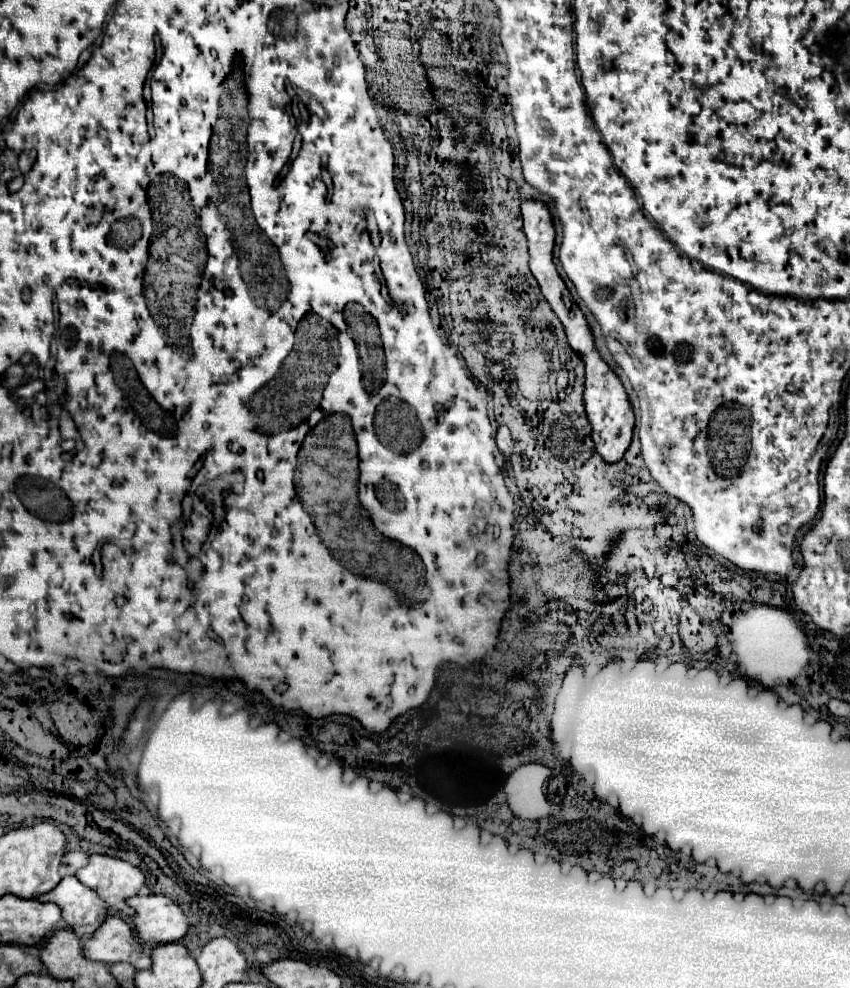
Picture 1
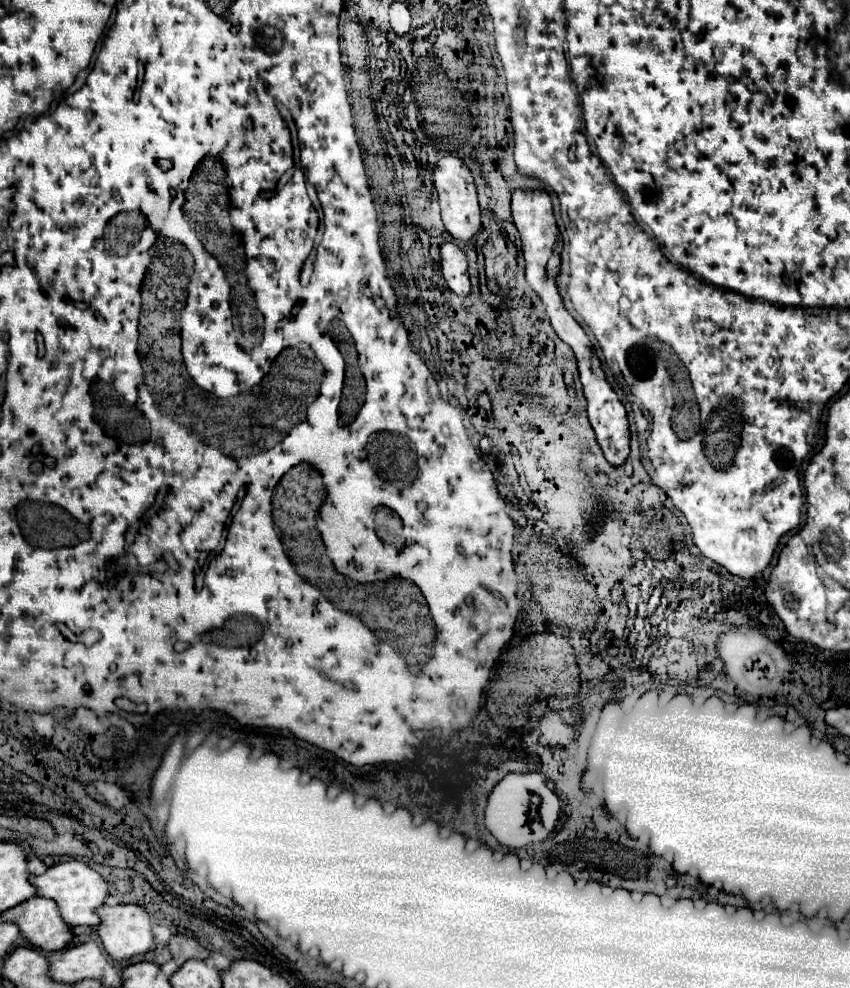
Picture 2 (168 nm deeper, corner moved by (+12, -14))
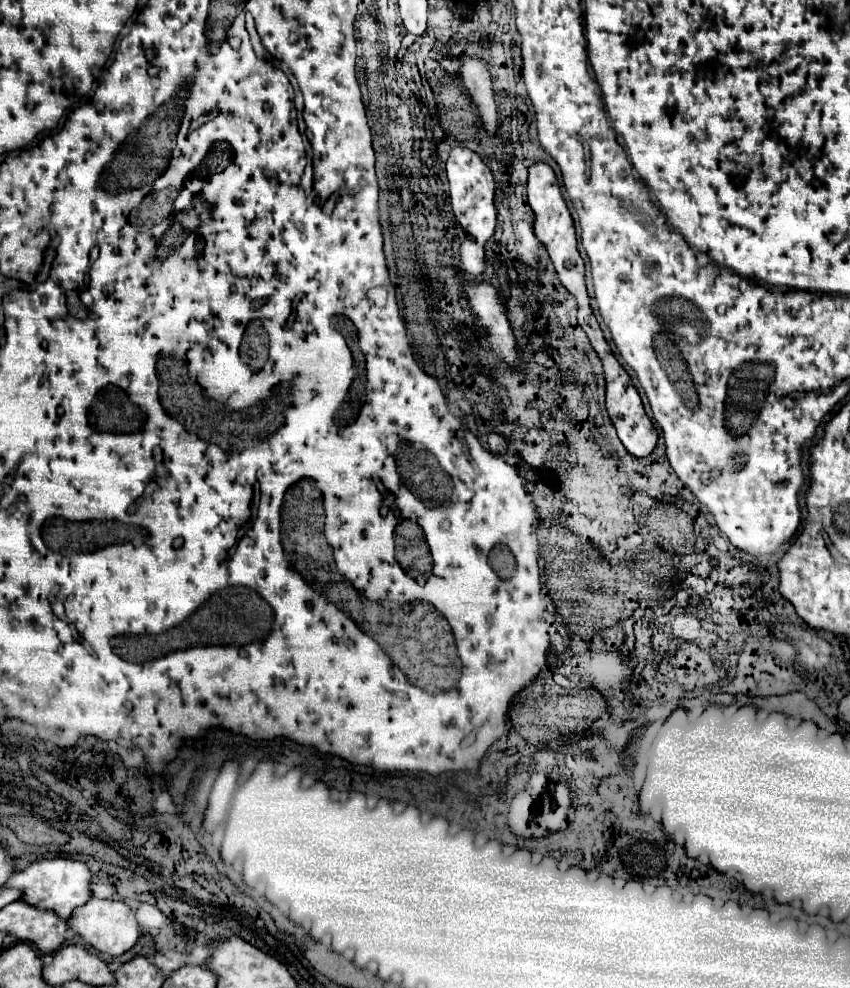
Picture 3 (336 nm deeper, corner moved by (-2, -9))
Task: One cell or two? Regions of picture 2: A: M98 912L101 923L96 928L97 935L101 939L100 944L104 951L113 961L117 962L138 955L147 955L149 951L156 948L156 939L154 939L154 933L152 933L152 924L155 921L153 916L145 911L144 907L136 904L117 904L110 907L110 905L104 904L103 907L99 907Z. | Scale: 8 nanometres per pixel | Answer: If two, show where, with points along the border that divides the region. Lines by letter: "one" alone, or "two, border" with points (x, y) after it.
A: one

